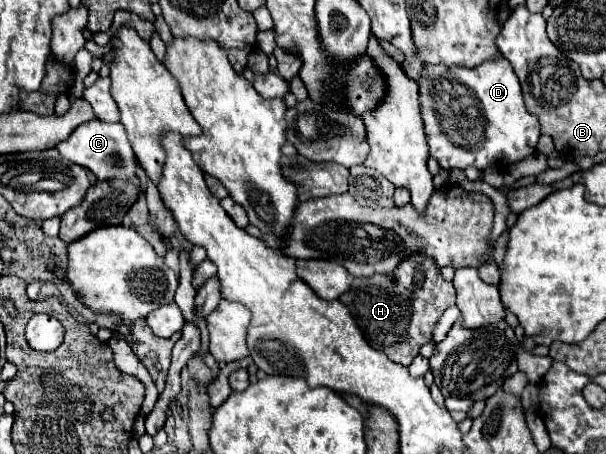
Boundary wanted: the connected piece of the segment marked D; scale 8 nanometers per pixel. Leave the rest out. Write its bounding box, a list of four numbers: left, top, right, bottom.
[420,58,540,170]

